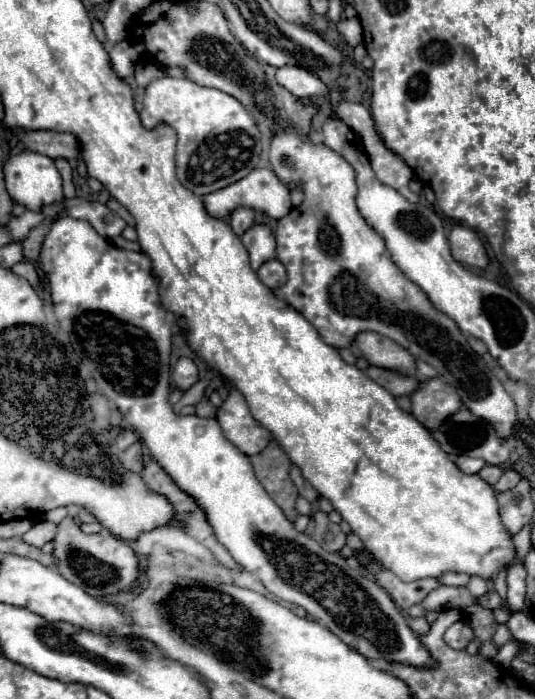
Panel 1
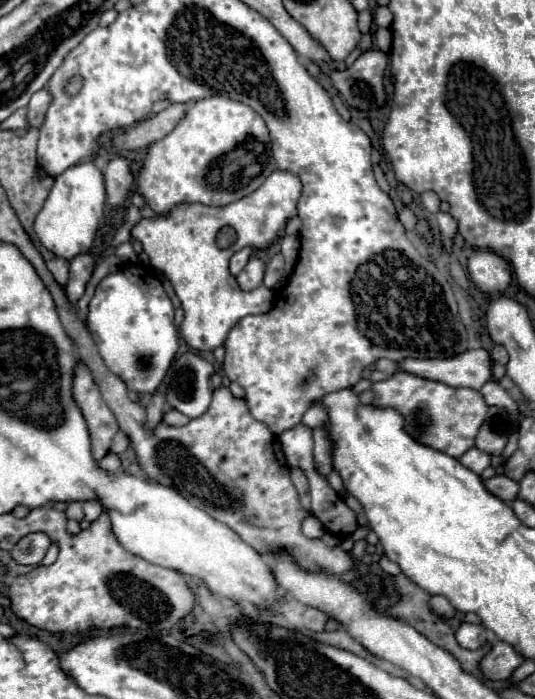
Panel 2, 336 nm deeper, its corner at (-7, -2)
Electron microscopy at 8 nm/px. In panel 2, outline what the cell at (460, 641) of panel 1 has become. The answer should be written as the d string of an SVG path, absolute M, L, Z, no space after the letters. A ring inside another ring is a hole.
M462 623L456 631L456 639L466 649L480 649L486 643L486 629L482 625Z

